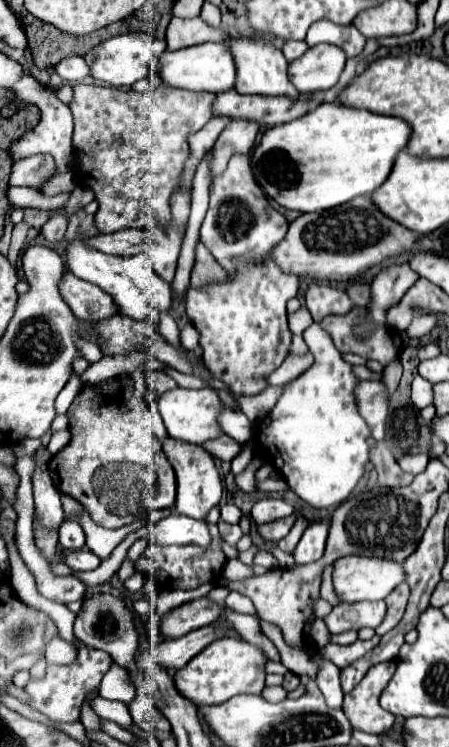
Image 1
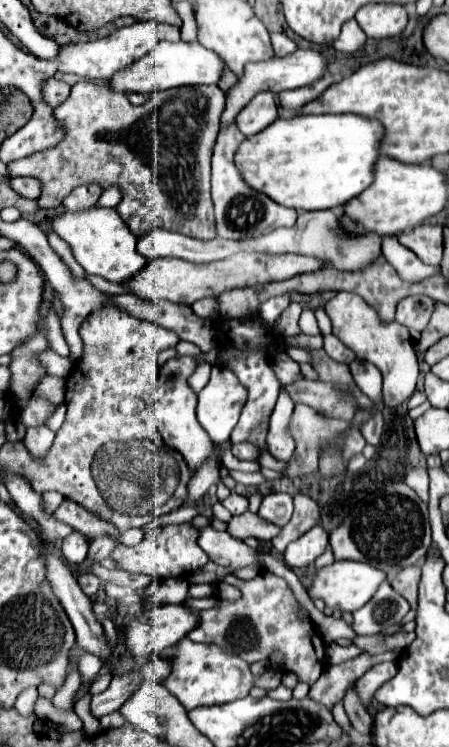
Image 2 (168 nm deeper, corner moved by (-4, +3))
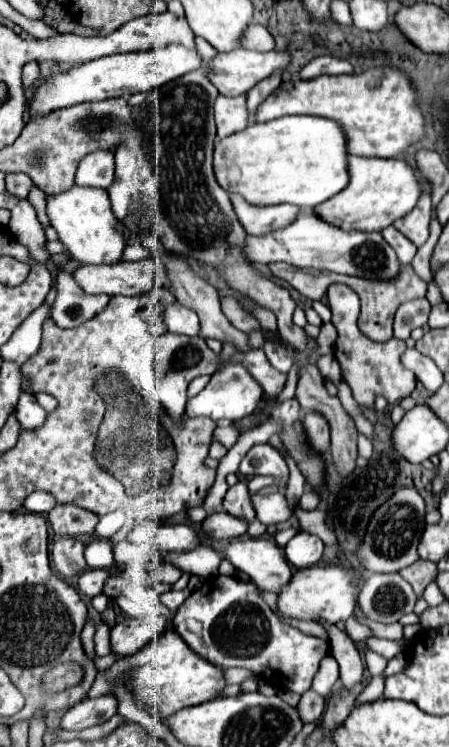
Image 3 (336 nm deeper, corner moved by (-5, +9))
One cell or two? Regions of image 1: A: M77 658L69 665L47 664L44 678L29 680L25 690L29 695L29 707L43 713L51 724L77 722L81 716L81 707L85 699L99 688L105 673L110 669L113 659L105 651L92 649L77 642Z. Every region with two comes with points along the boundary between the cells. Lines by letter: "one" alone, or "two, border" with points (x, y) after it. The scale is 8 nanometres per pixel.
A: one

